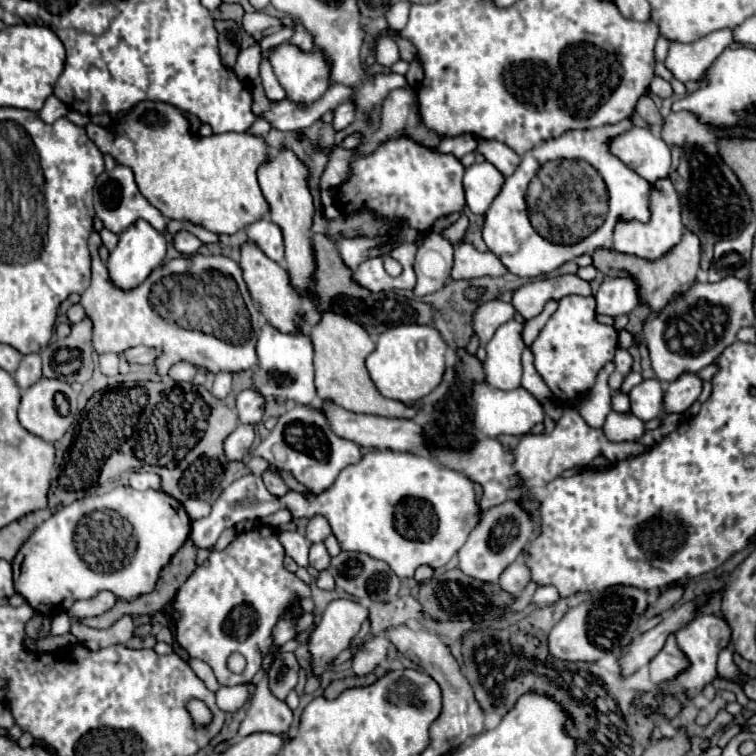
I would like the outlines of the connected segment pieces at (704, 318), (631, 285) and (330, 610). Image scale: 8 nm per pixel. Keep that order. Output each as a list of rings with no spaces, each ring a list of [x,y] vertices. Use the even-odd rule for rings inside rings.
[[[725,277],[717,283],[695,281],[687,293],[673,297],[659,313],[649,313],[641,333],[633,335],[629,331],[619,331],[619,347],[629,349],[643,343],[649,351],[655,377],[669,383],[677,381],[685,373],[697,373],[711,365],[717,355],[735,341],[741,327],[755,323],[751,301],[753,293],[747,281],[735,277]]]
[[[613,277],[605,279],[595,295],[597,299],[597,313],[601,315],[629,315],[635,305],[641,301],[641,289],[635,277]]]
[[[335,599],[327,605],[325,613],[321,615],[321,621],[315,625],[315,629],[309,635],[309,649],[313,653],[313,671],[317,675],[321,675],[329,667],[329,661],[333,661],[343,649],[351,645],[351,639],[359,633],[361,623],[367,617],[369,617],[369,609],[353,599]]]

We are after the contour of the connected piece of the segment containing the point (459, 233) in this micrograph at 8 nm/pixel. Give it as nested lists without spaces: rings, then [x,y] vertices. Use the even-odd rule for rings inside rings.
[[[461,215],[453,225],[445,227],[445,229],[441,231],[441,235],[443,235],[451,245],[457,245],[457,243],[459,243],[459,239],[463,237],[465,229],[467,229],[467,217],[465,217],[465,215]]]

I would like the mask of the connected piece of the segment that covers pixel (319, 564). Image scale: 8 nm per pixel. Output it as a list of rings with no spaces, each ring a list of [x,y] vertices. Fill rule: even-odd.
[[[313,543],[311,549],[309,549],[309,563],[317,569],[317,571],[323,571],[329,567],[329,553],[327,553],[327,547],[325,543]]]

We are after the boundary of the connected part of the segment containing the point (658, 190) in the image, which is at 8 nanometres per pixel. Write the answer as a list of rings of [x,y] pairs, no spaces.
[[[657,179],[651,185],[651,197],[649,197],[649,209],[651,209],[651,219],[647,223],[629,219],[623,221],[619,219],[613,231],[613,249],[621,253],[631,253],[639,255],[645,259],[659,259],[659,255],[665,255],[675,243],[679,243],[685,227],[681,223],[681,203],[679,195],[669,179]]]

